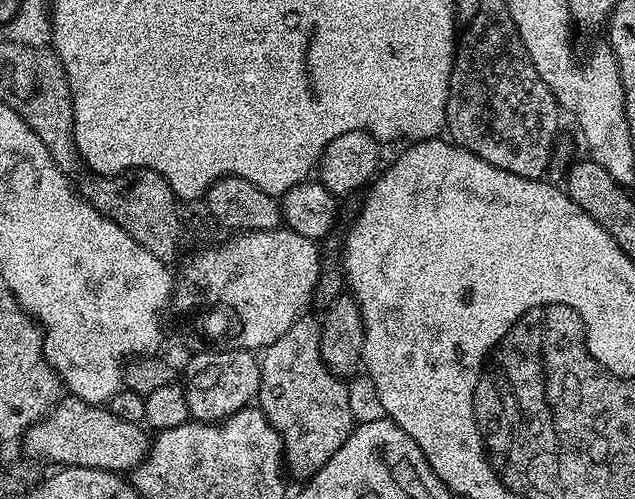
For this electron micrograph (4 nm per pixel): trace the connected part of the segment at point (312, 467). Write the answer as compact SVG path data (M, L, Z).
M309 316L297 318L296 323L288 329L274 344L263 351L260 363L260 392L258 408L266 416L266 420L280 434L284 445L284 460L287 469L299 480L313 478L323 466L342 448L348 435L354 429L352 422L352 398L348 395L348 386L343 377L337 376L328 369L328 365L320 355L321 323Z

